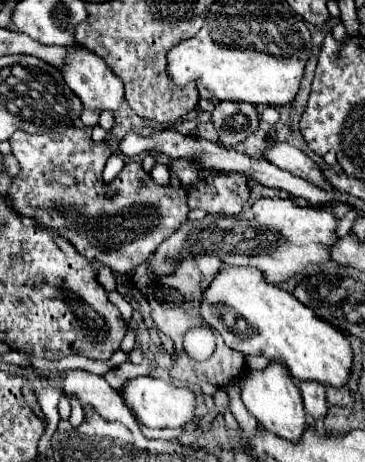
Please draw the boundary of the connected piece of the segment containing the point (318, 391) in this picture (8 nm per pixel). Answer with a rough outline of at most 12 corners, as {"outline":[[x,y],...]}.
{"outline":[[299,383],[305,411],[323,419],[329,409],[321,383]]}

